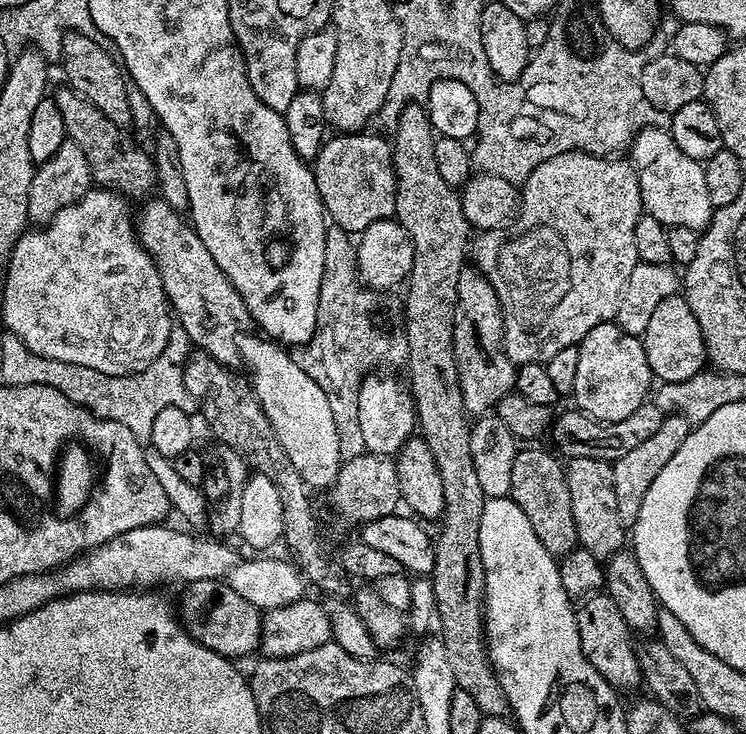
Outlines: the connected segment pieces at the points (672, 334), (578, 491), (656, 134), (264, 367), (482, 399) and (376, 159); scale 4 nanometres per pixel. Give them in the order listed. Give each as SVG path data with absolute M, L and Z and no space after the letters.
M683 295L666 298L654 310L642 339L646 350L646 362L650 362L650 370L657 381L666 384L686 382L699 372L705 371L708 364L708 344L702 338L702 326L698 326L694 310L690 310Z
M574 456L567 461L564 477L566 486L570 486L570 506L574 510L574 526L579 547L590 550L594 558L606 562L626 544L626 526L622 518L618 518L612 464L598 458Z
M644 128L637 133L630 145L630 159L638 173L643 211L658 218L668 228L686 226L703 230L712 221L714 211L710 190L706 190L706 174L701 161L686 158L674 142L671 131Z
M241 334L236 338L240 364L248 371L246 376L252 393L258 398L266 418L270 418L270 426L274 426L274 434L278 434L278 442L282 442L286 458L294 462L294 470L302 474L304 483L312 490L331 489L342 457L334 413L330 411L326 393L314 378L310 378L310 374L306 374L306 370L299 368L287 347L263 335L252 335Z
M466 266L458 278L454 306L454 358L462 386L464 411L479 418L516 387L517 365L504 353L504 312L494 286L475 266Z
M357 130L351 134L336 134L336 137L325 139L324 144L320 148L319 154L316 155L314 161L314 171L316 173L316 189L324 203L324 211L327 219L331 221L337 228L344 229L349 234L359 234L364 232L375 220L386 220L395 217L396 214L396 171L394 170L394 162L392 161L392 145L386 139L380 136L371 136L368 130Z

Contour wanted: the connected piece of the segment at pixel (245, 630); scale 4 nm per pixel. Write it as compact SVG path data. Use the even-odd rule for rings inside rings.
M223 579L194 581L183 590L180 604L178 600L178 619L199 644L229 658L248 656L259 649L261 609L246 602L246 598L232 590L227 582Z

